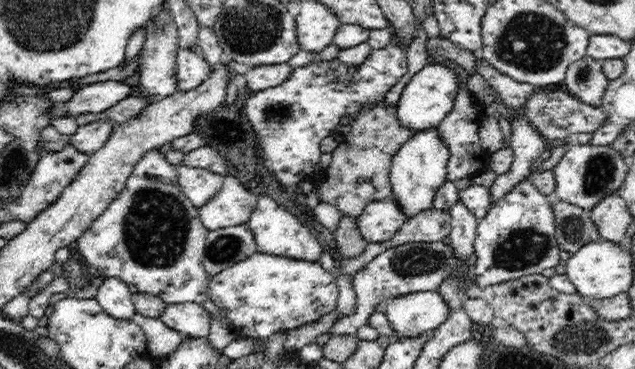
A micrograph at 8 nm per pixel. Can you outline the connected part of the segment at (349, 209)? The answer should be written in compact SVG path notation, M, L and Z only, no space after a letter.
M380 99L375 105L364 107L349 122L351 131L344 133L342 142L332 152L332 161L326 170L318 176L315 188L319 191L319 200L330 203L342 213L342 216L360 216L364 207L371 202L392 197L392 183L390 183L390 168L393 156L408 142L414 132L398 123L396 117L396 105L386 105L384 99Z

